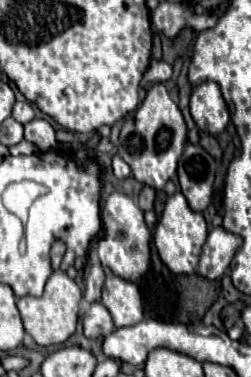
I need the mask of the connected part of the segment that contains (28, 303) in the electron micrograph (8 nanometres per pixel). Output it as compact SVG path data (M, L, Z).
M55 269L53 275L47 279L45 291L41 297L19 297L17 299L17 309L23 317L25 331L37 341L41 347L49 345L61 345L65 343L77 327L77 313L79 313L79 303L81 303L81 289L79 285L67 277L65 271Z

